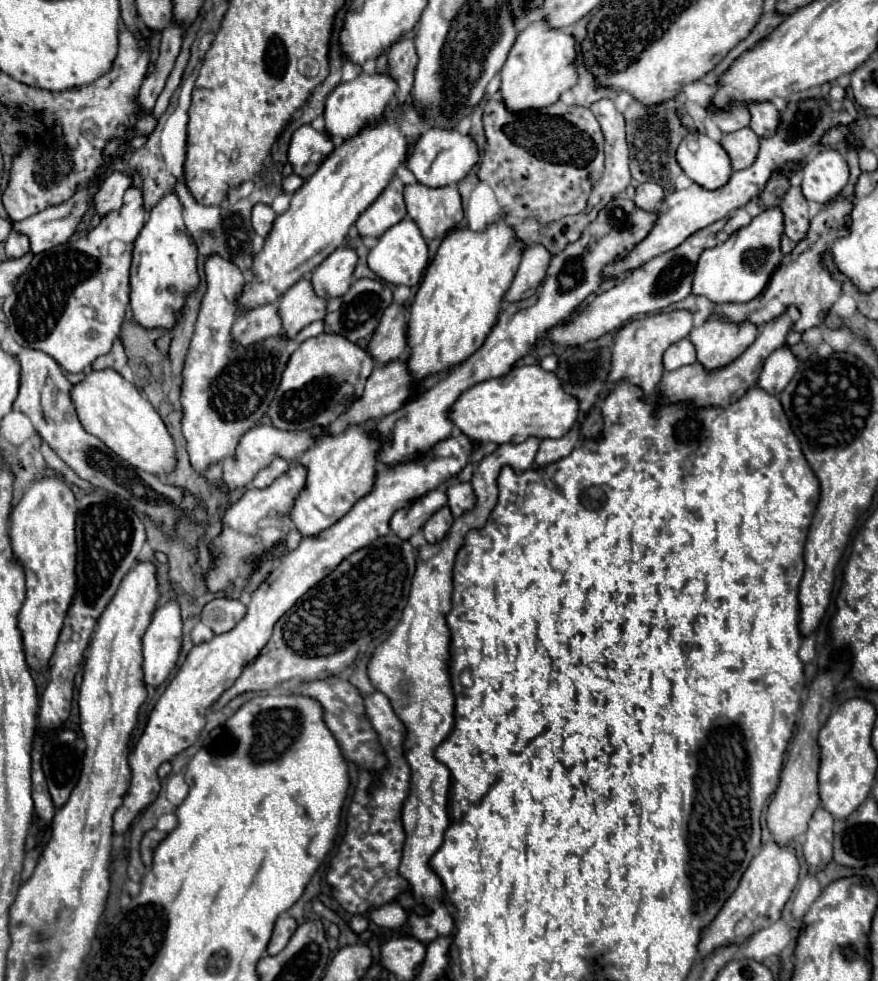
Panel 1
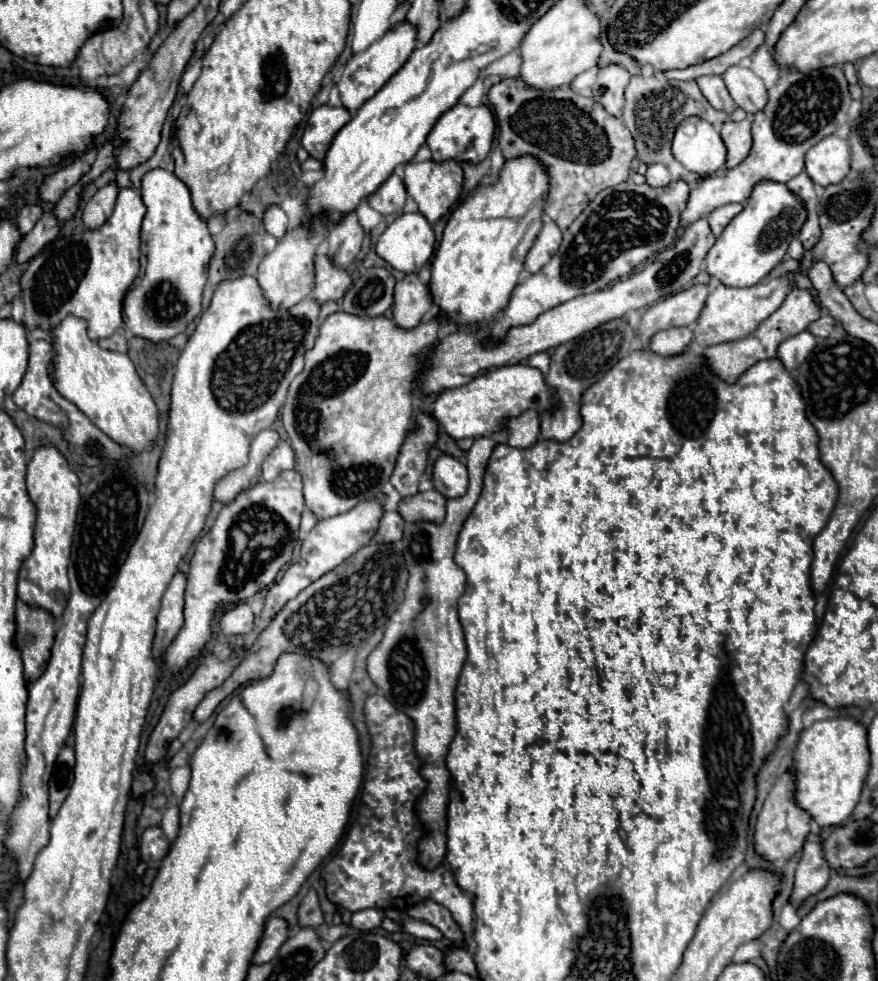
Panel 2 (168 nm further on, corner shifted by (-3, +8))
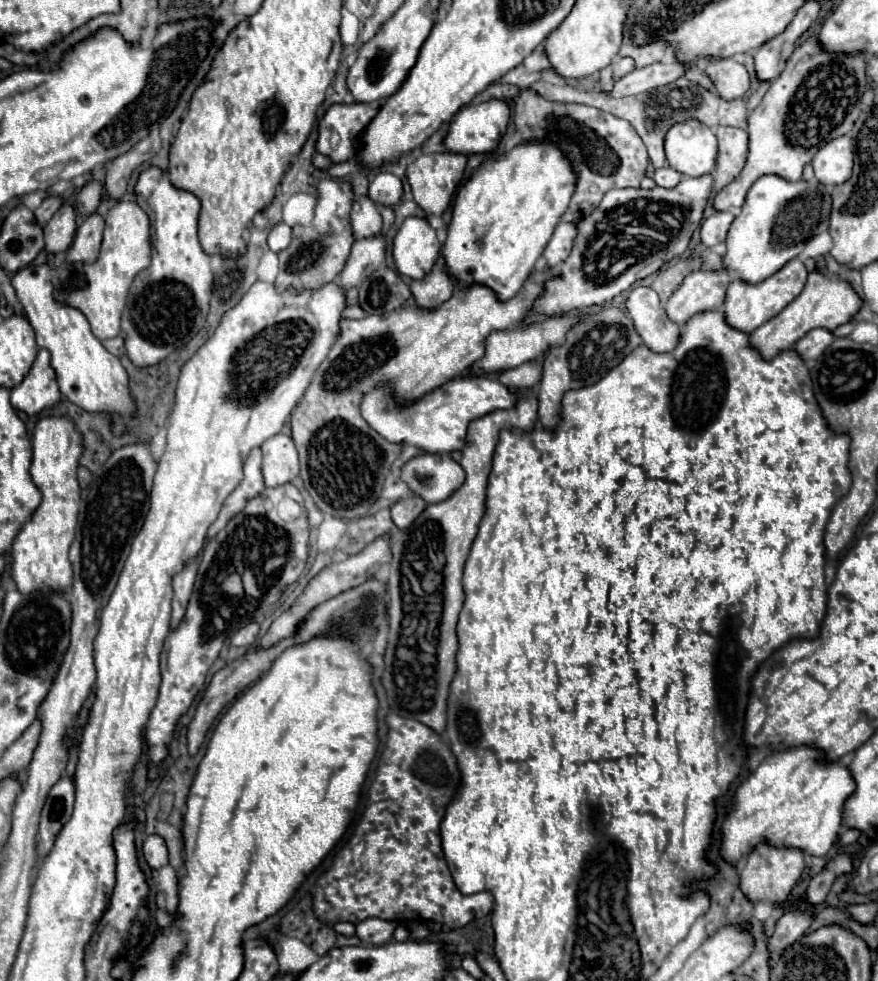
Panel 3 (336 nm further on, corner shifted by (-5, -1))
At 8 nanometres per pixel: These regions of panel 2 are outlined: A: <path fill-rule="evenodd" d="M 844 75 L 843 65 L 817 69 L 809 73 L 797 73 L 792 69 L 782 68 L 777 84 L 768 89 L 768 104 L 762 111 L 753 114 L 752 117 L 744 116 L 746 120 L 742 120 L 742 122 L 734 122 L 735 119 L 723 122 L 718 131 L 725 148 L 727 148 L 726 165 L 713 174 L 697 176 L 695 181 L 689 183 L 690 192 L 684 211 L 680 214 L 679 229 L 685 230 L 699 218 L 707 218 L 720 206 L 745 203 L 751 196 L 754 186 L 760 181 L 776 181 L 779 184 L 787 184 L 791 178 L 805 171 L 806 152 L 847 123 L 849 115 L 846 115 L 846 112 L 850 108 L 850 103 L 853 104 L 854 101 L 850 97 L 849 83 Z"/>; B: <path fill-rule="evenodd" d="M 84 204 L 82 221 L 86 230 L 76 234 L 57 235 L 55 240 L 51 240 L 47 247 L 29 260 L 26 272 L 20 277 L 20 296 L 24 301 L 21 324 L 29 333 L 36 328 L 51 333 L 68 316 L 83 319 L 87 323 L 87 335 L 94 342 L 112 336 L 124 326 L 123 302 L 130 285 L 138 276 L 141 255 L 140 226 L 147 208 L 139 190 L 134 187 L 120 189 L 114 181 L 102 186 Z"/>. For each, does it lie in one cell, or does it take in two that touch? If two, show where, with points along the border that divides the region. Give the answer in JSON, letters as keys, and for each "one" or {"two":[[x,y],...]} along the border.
{"A":{"two":[[752,117],[750,129],[752,143],[749,152],[734,167],[725,167]]},"B":{"two":[[120,189],[109,216],[97,227],[86,229]]}}

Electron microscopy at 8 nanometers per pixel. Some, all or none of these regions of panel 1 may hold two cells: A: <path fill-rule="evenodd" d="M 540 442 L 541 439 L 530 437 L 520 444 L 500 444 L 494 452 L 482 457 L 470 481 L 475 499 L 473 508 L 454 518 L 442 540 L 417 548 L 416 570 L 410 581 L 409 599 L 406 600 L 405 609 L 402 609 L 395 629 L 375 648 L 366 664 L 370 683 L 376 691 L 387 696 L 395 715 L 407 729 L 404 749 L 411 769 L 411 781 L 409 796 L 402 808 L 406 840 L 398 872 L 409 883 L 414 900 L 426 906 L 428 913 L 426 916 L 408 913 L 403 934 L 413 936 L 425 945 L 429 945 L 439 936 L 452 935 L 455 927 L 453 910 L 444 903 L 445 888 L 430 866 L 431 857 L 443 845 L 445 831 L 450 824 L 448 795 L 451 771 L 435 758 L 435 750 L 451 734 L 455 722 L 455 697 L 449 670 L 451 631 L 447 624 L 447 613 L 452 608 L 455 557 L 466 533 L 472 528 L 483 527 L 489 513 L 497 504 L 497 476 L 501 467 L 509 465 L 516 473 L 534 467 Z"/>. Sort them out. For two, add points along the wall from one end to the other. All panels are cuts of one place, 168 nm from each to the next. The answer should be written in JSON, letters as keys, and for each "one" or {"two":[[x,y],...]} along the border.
{"A":"one"}

